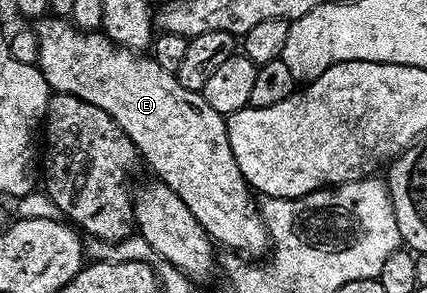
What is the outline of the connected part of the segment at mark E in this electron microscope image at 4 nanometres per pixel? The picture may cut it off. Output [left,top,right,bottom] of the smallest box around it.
[34,18,269,258]

